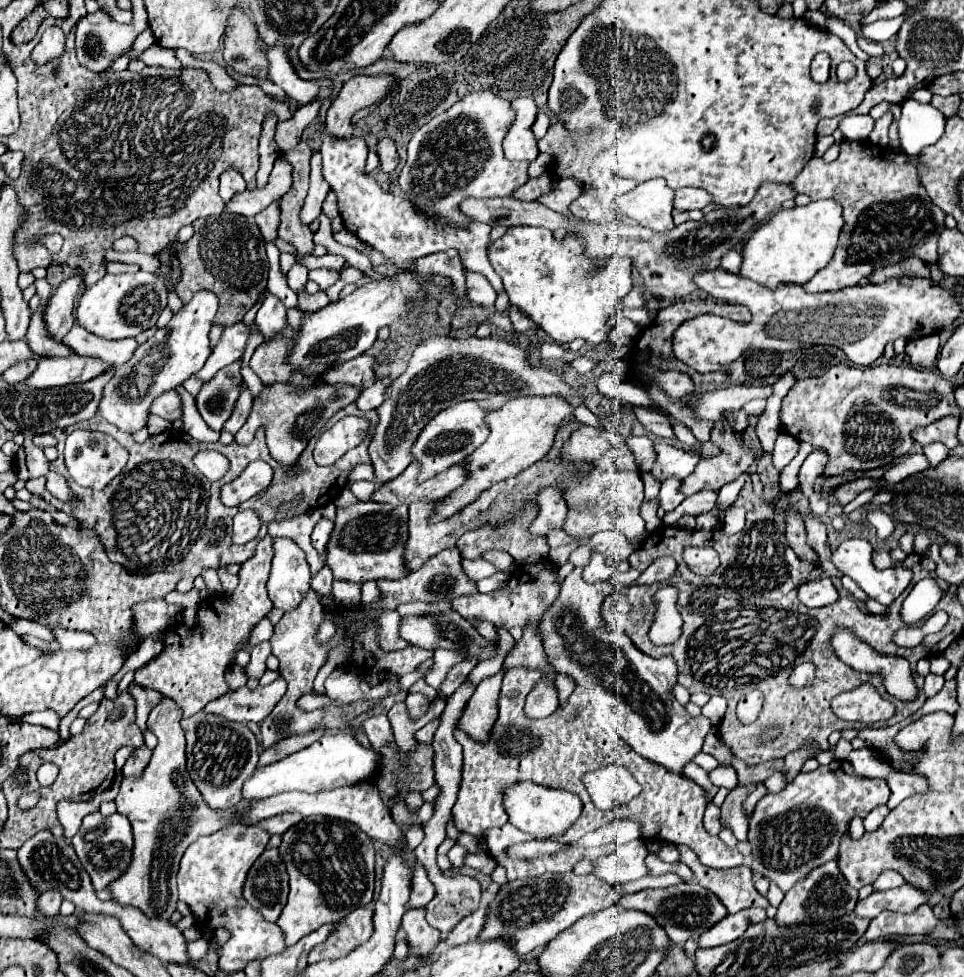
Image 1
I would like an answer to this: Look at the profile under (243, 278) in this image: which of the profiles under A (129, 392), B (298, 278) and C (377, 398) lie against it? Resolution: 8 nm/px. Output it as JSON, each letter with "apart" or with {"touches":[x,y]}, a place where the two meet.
{"A":{"touches":[214,293]},"B":"apart","C":"apart"}

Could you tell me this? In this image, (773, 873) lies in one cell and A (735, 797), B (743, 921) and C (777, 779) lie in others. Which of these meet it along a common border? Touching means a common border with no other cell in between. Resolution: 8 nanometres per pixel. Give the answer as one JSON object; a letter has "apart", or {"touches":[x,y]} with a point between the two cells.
{"A":{"touches":[747,828]},"B":"apart","C":{"touches":[780,790]}}

